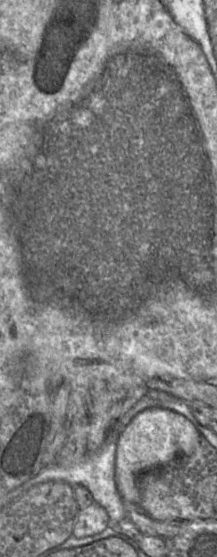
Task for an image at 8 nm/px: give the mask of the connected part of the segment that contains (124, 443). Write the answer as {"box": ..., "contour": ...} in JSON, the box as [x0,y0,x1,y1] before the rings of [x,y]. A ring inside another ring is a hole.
{"box":[115,408,201,506],"contour":[[[150,408],[137,414],[121,432],[115,457],[115,483],[124,502],[139,506],[137,478],[145,471],[165,465],[177,457],[191,456],[201,434],[183,415],[167,409]]]}

